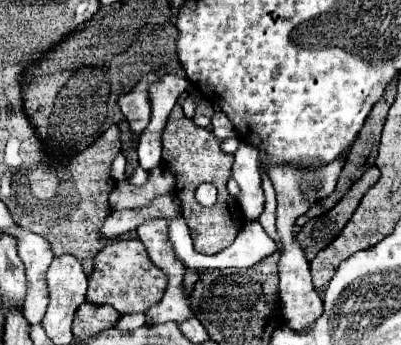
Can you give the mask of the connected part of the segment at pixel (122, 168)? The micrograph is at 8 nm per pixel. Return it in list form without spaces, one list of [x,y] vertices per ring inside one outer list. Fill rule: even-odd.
[[[118,155],[112,163],[112,175],[116,177],[116,181],[124,181],[126,179],[126,157]]]

